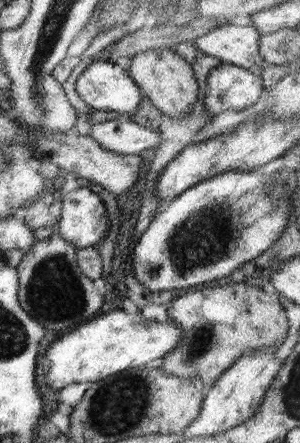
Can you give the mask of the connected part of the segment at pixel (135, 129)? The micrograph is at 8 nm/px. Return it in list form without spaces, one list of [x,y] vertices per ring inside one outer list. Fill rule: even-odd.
[[[132,118],[90,123],[90,136],[107,151],[123,155],[150,153],[162,142],[160,131],[146,129]]]

